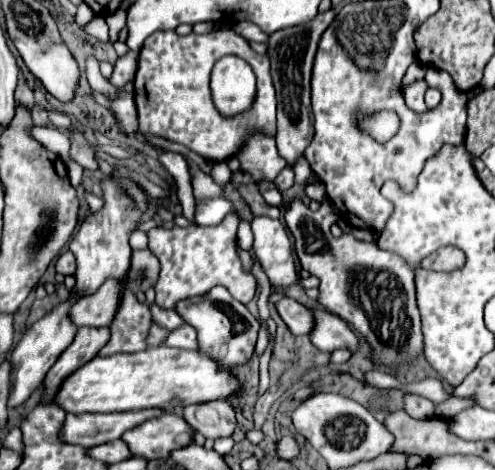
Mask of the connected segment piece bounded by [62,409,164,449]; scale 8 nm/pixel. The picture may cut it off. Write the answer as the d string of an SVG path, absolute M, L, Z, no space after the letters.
M142 409L142 411L126 411L126 413L84 413L84 415L66 415L66 423L62 427L62 437L68 443L78 443L82 447L94 447L102 443L110 443L120 439L128 429L136 425L160 417L162 409Z

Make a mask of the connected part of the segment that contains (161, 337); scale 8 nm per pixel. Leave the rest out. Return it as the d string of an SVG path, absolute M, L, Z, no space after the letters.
M152 323L150 333L148 333L148 347L160 347L160 345L164 345L166 337L168 337L168 329Z

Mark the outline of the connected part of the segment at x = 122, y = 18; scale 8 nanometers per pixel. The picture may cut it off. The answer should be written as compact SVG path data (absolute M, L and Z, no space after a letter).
M118 9L116 13L106 17L106 23L110 27L110 43L116 43L118 41L118 33L126 27L126 11Z

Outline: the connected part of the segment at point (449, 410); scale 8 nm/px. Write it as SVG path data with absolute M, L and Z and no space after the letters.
M450 397L444 403L436 405L436 413L432 415L432 419L444 419L444 417L452 419L460 411L464 411L468 407L474 407L474 405L476 405L476 401L472 397Z

